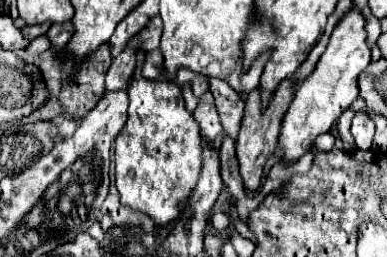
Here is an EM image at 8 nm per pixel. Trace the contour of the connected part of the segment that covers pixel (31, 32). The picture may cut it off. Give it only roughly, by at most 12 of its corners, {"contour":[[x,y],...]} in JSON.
{"contour":[[51,23],[29,25],[23,27],[27,39],[35,39],[39,35],[45,35]]}

